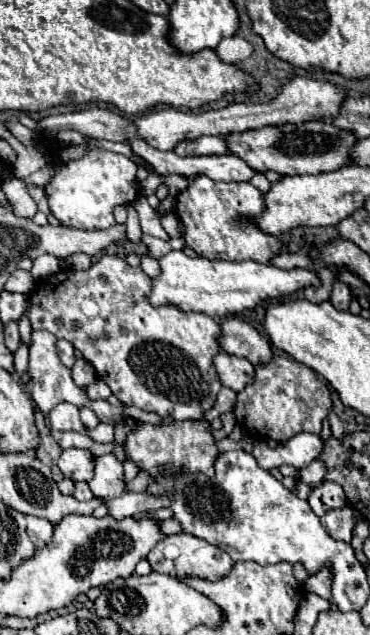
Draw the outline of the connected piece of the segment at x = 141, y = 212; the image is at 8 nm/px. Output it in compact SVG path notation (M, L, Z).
M138 196L132 206L136 208L136 212L140 216L140 224L142 224L144 234L150 234L150 236L156 236L156 238L162 238L162 240L170 240L170 236L160 226L160 220L154 216L154 210L146 202L146 196Z

